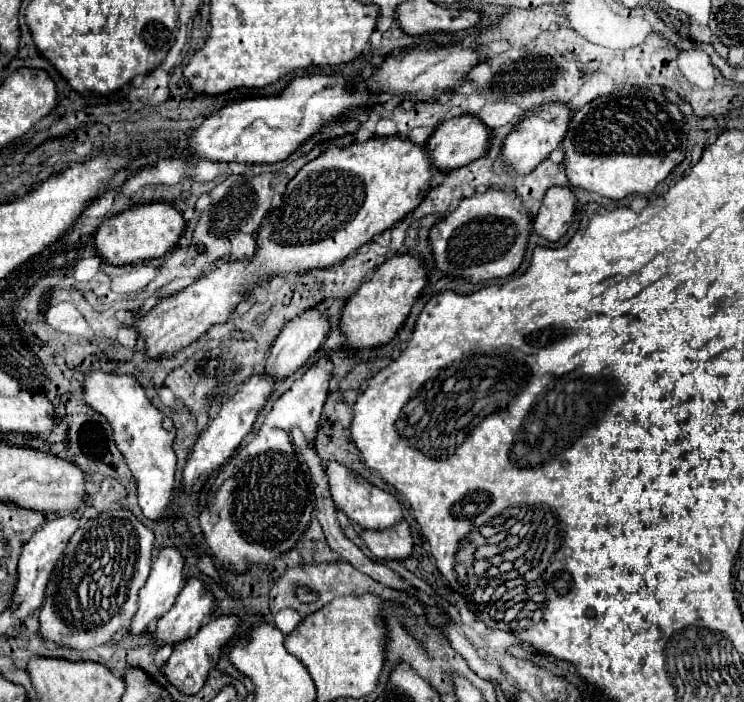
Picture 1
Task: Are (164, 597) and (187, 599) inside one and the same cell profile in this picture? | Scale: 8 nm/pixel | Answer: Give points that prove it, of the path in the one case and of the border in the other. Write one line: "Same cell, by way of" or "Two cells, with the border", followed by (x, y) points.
Two cells, with the border (150, 632), (155, 625), (155, 621), (158, 621), (166, 612), (172, 609), (172, 606), (174, 606), (178, 599), (178, 594), (184, 589), (186, 581)

